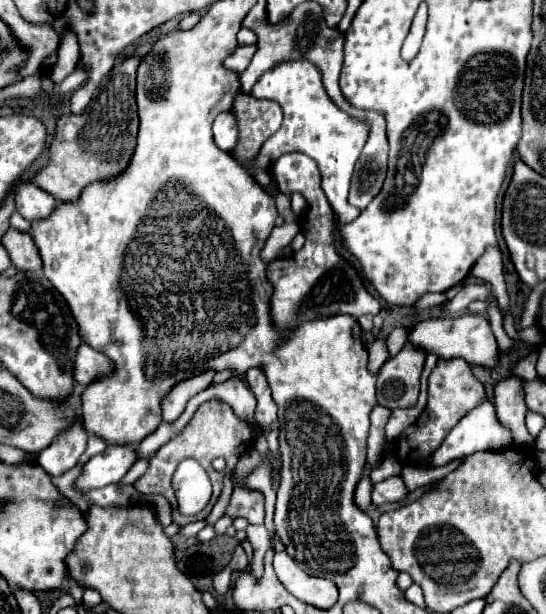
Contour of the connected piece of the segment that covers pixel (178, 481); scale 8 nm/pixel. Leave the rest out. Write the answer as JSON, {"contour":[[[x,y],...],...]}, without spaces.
{"contour":[[[183,460],[173,476],[173,488],[179,512],[185,516],[199,514],[211,496],[211,482],[203,466],[195,460]]]}

